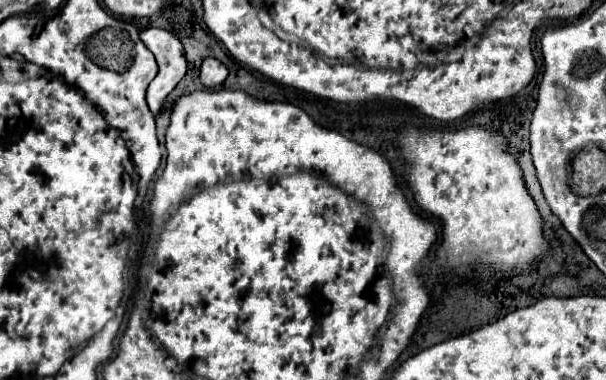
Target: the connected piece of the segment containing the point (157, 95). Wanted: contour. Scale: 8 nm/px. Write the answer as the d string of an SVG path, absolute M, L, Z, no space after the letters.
M146 28L140 32L140 40L154 54L158 62L158 74L148 86L146 102L154 116L158 116L164 98L176 88L176 84L184 78L188 66L184 58L182 44L176 36L162 28Z

